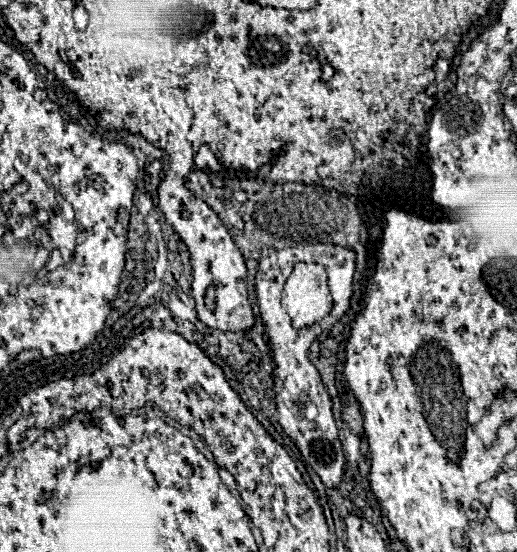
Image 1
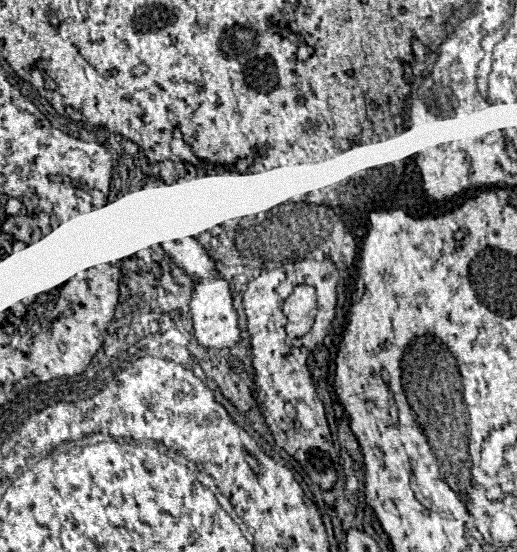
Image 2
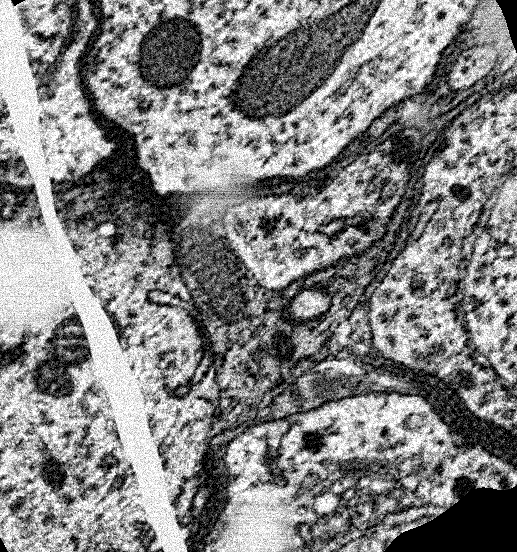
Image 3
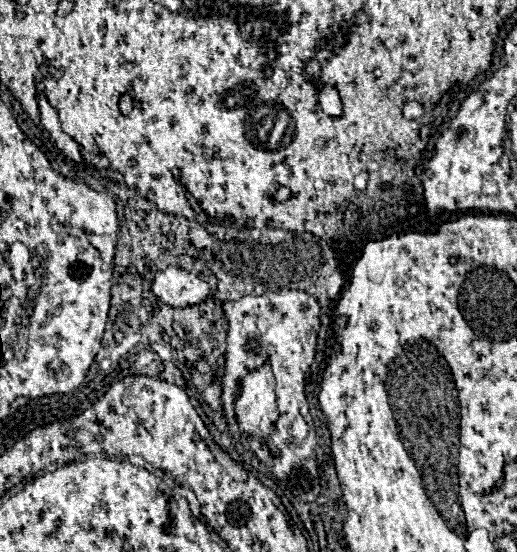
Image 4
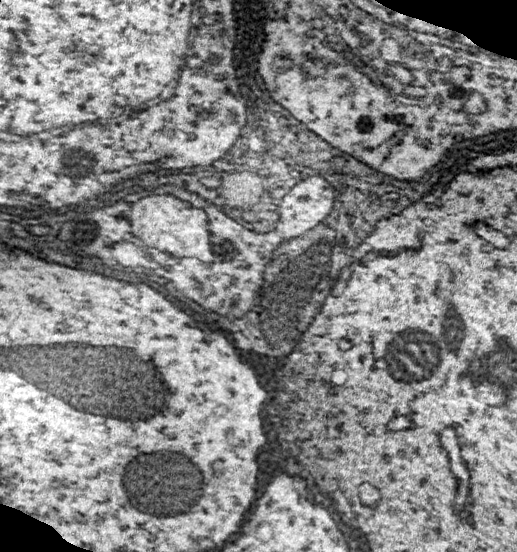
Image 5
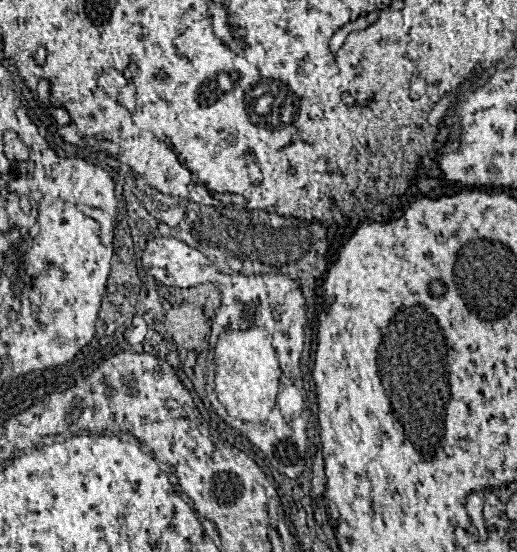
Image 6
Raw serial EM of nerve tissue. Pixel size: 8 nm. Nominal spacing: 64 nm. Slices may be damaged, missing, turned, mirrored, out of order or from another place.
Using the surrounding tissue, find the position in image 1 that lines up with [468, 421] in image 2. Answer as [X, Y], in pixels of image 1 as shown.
[470, 408]

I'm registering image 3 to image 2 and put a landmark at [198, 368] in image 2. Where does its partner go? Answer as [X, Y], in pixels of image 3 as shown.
[361, 299]

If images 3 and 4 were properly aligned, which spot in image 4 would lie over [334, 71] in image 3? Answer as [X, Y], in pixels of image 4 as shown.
[404, 452]

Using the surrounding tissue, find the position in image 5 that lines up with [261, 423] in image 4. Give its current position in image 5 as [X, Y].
[149, 222]

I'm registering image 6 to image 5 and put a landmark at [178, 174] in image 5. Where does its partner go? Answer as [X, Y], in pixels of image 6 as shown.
[197, 390]

